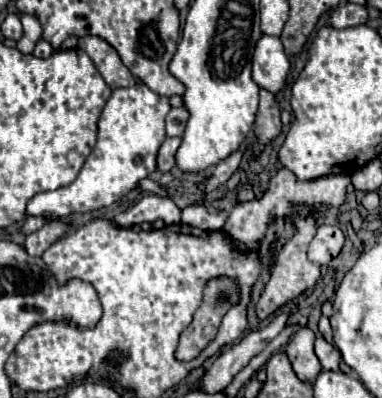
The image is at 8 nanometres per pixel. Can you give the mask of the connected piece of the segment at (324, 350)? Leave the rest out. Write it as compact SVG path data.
M320 334L316 336L316 356L318 356L324 370L334 370L334 372L338 370L340 352L332 344L328 344Z

